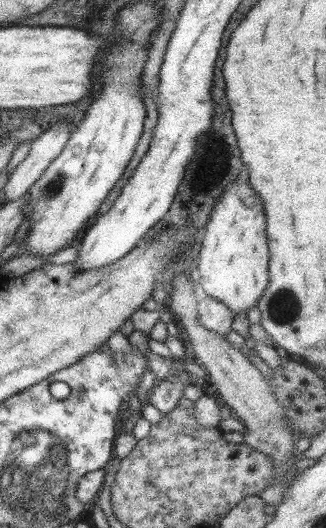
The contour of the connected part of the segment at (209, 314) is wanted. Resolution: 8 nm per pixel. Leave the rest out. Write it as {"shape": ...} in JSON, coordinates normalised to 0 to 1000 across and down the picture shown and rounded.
{"shape":[[[635,561],[607,574],[604,589],[607,612],[617,619],[684,636],[712,625],[718,597],[687,574]]]}

